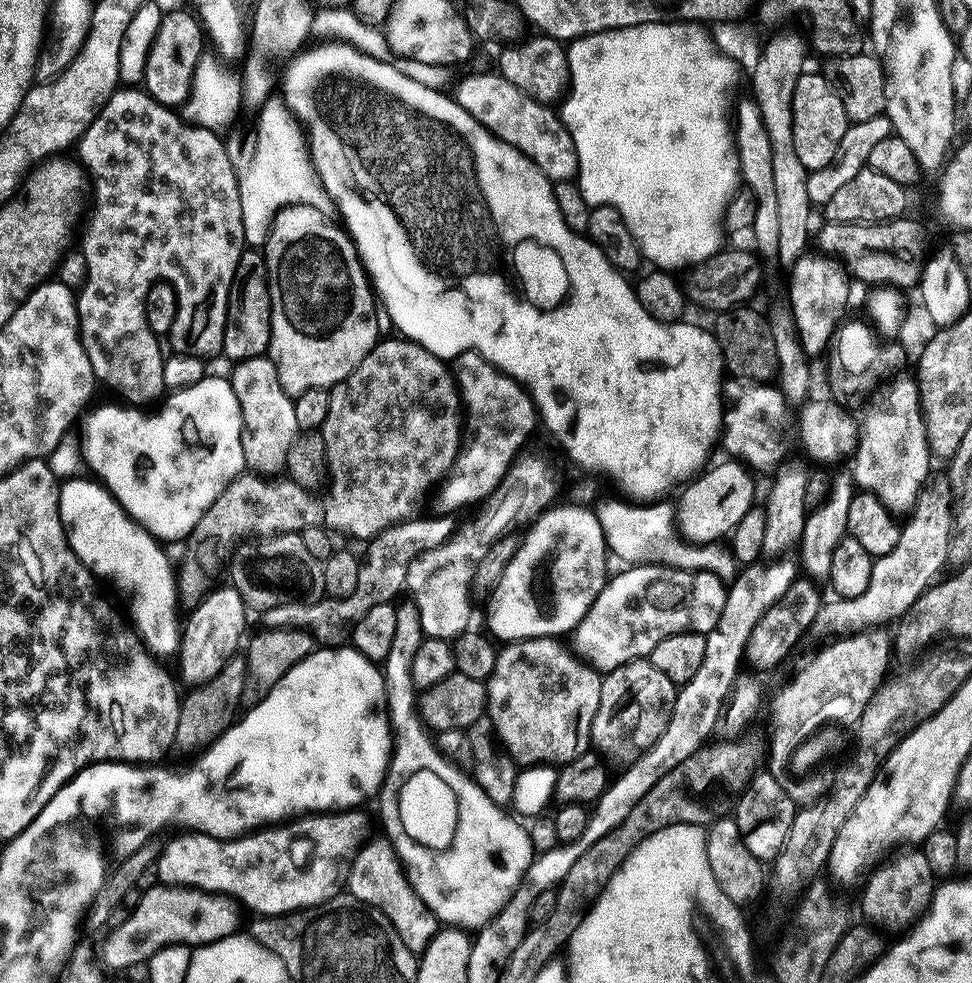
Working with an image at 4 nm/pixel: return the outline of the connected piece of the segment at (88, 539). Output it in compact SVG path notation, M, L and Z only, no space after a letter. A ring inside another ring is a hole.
M68 478L60 484L60 517L74 554L97 577L109 576L133 596L131 621L149 651L165 658L180 647L181 625L174 620L176 578L155 536L145 532L103 483Z

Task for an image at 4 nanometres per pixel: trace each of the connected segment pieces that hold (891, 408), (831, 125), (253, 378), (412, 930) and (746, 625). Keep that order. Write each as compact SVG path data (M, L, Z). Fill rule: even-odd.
M915 379L898 381L888 394L888 405L869 414L855 460L850 475L857 489L872 492L893 514L911 513L922 485L929 479L930 461L924 414L920 411L920 390Z
M804 70L793 90L793 138L798 159L808 170L826 167L840 152L839 142L850 125L842 98L832 89L832 83L819 71Z
M267 355L239 361L233 368L236 369L230 375L230 383L234 398L238 398L240 417L244 423L240 437L247 471L264 478L275 477L272 476L275 472L285 471L292 443L298 439L293 397L282 390L282 382L278 382L278 370Z
M371 839L365 843L352 861L346 877L346 888L353 896L362 902L382 910L386 918L394 926L394 930L406 942L406 946L413 954L423 953L436 936L438 921L434 913L424 904L422 898L414 887L413 881L404 873L401 857L387 839Z
M753 562L745 565L738 578L729 585L722 614L719 615L715 627L706 634L706 657L704 659L708 660L708 664L732 664L732 668L738 672L750 630L757 624L761 614L780 600L782 594L796 578L794 566L790 562L760 563Z

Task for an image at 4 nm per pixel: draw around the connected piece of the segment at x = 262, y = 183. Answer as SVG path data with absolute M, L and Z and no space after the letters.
M277 98L268 100L258 113L260 126L257 125L257 152L250 176L256 179L256 197L250 200L250 210L244 214L244 238L249 245L260 246L267 241L268 231L277 212L292 204L309 204L319 212L327 213L334 200L324 188L312 163L312 153L305 129L294 115L291 107Z

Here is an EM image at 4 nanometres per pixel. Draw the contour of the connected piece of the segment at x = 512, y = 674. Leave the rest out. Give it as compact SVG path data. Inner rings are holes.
M556 638L517 640L496 653L493 670L486 679L488 707L493 733L503 751L520 766L563 766L589 751L594 714L598 714L601 673L571 651L560 649Z

